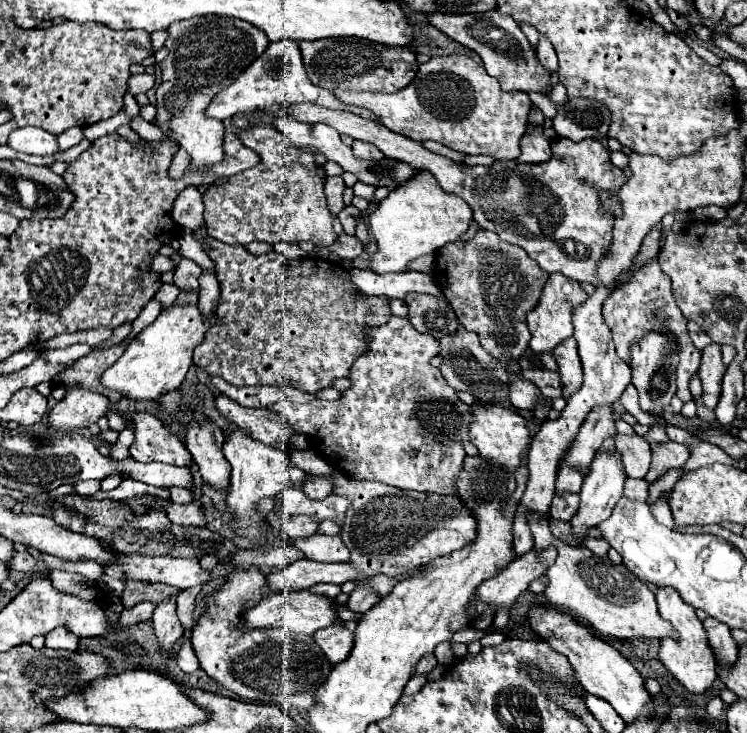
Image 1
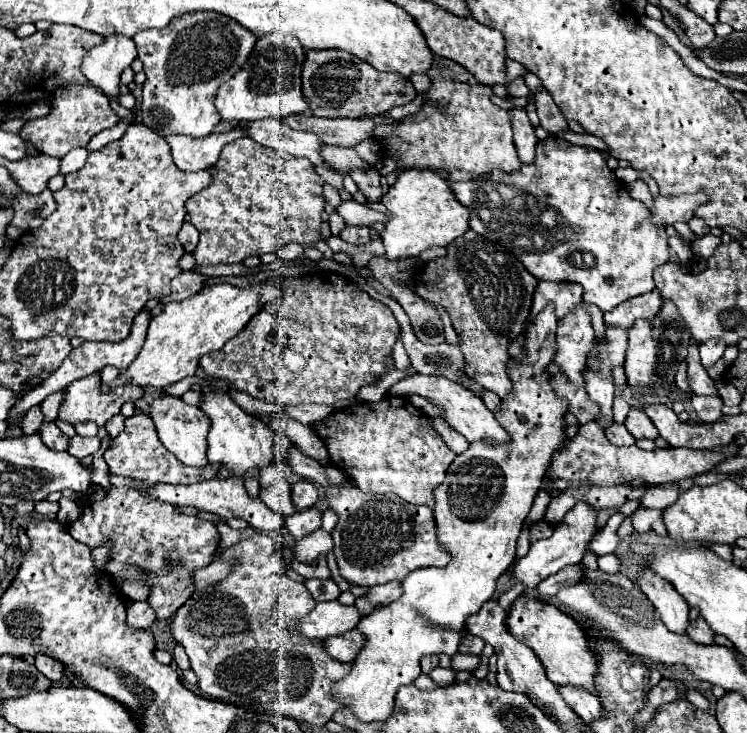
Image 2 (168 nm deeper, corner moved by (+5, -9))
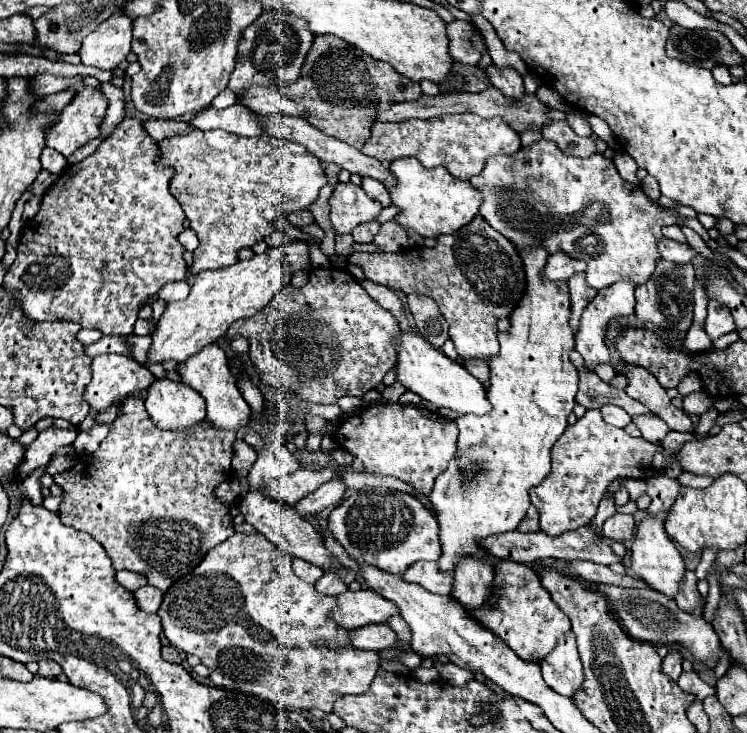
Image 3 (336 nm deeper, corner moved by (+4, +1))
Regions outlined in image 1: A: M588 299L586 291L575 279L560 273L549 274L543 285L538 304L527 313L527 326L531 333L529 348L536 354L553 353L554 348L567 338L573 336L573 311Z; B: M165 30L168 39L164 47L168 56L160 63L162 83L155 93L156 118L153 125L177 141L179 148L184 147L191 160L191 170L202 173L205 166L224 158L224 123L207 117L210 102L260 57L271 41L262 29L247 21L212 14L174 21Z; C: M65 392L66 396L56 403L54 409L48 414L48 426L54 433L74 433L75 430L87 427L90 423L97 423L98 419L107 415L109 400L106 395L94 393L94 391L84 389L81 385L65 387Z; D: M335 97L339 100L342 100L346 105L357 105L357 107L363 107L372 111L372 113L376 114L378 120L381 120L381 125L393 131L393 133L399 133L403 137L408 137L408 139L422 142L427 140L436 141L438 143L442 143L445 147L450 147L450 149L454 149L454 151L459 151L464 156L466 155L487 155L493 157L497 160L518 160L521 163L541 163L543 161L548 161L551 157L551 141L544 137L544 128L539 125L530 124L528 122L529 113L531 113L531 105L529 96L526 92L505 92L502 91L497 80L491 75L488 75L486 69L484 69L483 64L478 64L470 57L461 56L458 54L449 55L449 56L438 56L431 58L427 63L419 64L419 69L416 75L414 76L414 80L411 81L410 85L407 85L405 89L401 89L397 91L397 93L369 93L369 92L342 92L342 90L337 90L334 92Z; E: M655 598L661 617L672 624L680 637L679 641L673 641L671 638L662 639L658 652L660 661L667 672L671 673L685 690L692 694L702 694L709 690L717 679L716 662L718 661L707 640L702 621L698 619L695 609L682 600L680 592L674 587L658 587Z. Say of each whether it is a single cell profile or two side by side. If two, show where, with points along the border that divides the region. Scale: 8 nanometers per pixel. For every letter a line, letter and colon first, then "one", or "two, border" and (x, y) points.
A: one
B: one
C: one
D: two, border (529, 122), (519, 139), (520, 154), (518, 159)
E: one

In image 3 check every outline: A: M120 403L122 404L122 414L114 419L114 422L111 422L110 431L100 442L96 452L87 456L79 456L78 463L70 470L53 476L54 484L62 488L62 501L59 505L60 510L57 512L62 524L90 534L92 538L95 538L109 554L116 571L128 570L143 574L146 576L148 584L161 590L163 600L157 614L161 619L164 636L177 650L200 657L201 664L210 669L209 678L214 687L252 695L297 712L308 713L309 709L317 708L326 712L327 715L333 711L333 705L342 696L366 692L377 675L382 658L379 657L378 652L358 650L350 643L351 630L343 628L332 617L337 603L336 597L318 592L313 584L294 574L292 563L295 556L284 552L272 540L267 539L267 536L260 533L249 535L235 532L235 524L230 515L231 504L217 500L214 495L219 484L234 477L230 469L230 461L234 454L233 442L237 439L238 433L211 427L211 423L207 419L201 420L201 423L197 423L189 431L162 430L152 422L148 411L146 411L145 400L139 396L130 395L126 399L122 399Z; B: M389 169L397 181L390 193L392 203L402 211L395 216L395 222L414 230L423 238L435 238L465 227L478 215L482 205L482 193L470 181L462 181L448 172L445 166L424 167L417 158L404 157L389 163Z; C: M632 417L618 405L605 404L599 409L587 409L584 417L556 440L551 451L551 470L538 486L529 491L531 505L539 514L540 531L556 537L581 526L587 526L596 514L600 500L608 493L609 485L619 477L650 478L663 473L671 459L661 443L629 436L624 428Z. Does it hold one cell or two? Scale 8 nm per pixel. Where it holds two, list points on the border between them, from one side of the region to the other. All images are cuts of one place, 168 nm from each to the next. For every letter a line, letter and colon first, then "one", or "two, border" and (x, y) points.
A: two, border (235, 533), (212, 547), (192, 571), (178, 578), (163, 593)
B: one
C: two, border (599, 409), (601, 417), (607, 423), (623, 429)

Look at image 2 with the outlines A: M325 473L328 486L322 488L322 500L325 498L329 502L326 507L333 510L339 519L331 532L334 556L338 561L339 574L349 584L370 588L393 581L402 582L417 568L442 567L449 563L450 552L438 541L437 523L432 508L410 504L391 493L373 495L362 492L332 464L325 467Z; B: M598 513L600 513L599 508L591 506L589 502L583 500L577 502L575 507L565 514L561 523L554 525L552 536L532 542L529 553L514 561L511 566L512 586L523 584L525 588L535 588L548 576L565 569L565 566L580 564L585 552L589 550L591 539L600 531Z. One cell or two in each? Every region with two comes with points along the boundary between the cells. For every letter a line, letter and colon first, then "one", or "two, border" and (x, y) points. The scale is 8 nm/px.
A: one
B: one

